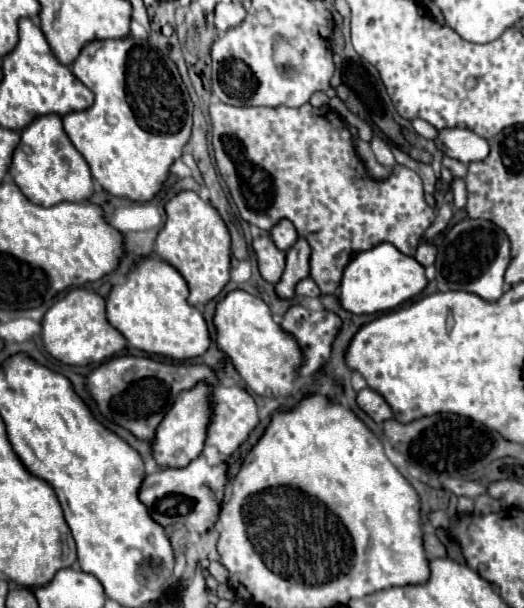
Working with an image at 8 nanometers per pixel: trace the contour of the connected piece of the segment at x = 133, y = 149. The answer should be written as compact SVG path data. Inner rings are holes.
M124 36L110 38L106 42L88 42L74 60L72 74L94 92L94 104L88 110L68 112L62 116L62 124L74 148L88 162L92 178L98 180L102 188L112 196L130 198L136 202L152 200L162 182L168 178L170 164L180 158L192 130L192 100L180 80L174 62L158 56L154 48L148 50L148 42L136 40L134 36Z

